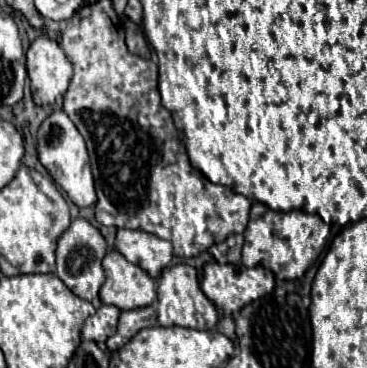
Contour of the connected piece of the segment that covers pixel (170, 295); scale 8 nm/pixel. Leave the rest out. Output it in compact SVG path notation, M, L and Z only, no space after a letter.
M174 265L162 271L158 279L158 323L162 327L188 327L208 331L218 323L220 315L216 305L202 293L198 273L190 265Z

